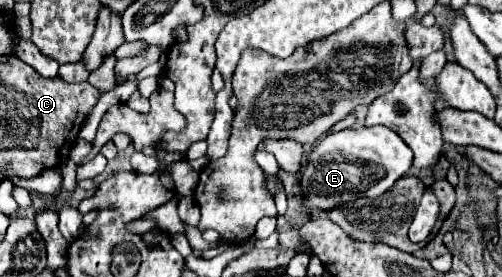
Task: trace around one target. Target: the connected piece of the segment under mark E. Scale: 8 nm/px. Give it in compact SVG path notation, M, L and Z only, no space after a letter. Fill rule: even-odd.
M351 127L343 131L327 133L307 157L307 165L299 177L301 183L301 213L315 219L319 213L327 213L335 207L343 207L359 197L379 197L395 185L399 177L411 167L413 153L405 141L389 127ZM367 167L375 169L367 169Z

